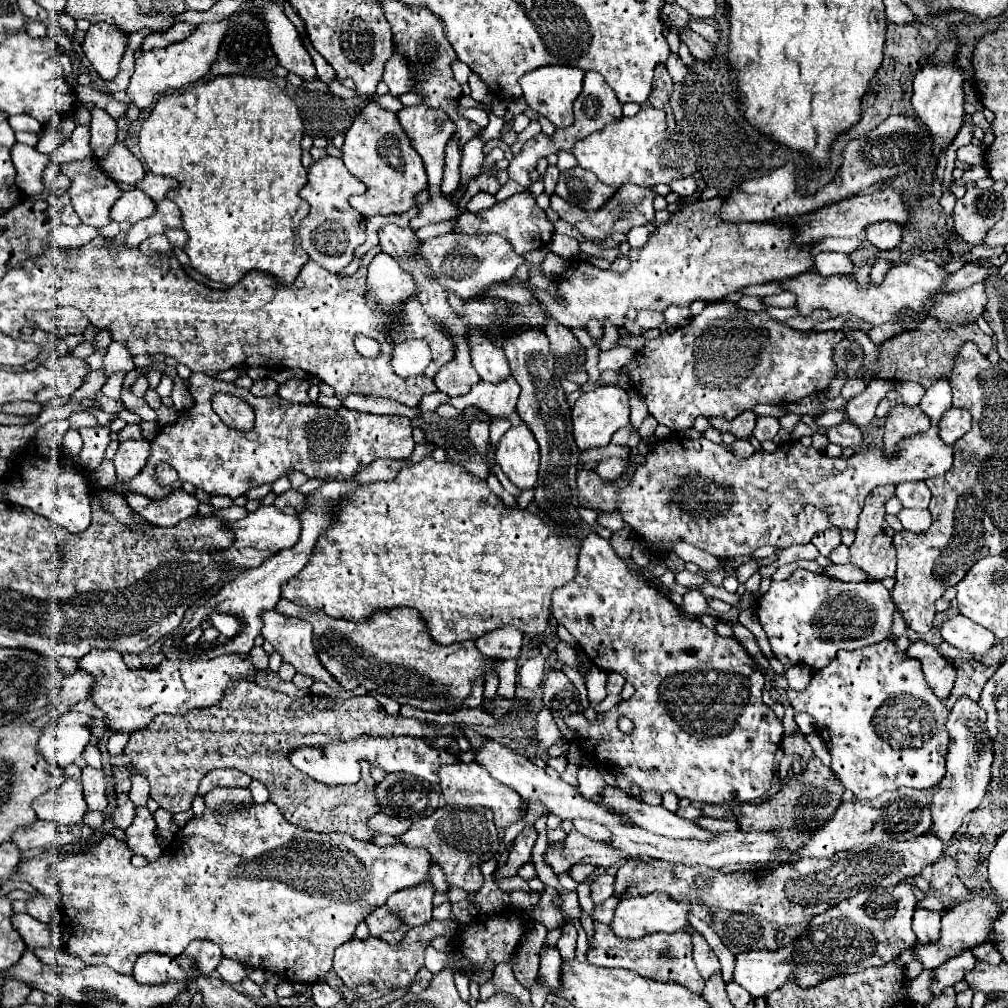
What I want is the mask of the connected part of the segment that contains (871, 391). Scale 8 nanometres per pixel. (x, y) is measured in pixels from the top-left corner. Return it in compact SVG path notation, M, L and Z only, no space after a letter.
M872 379L868 383L868 387L846 405L846 415L848 415L850 423L854 423L858 427L870 425L870 421L874 419L874 411L878 407L878 403L884 397L888 397L892 389L894 389L894 381Z

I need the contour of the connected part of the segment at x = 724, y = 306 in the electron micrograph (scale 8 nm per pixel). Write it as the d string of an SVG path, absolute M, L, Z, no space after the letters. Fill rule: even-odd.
M716 301L706 303L702 313L692 317L684 327L676 327L672 333L666 331L656 339L648 339L622 371L630 377L636 391L646 397L650 415L656 417L660 425L680 433L692 429L696 417L722 417L732 421L738 413L754 409L760 403L786 405L812 393L826 391L838 369L834 363L834 347L842 339L842 331L798 331L772 319L766 311L754 313L730 301Z

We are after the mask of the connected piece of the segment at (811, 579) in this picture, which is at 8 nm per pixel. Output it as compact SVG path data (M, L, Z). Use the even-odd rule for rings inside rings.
M802 569L794 571L788 579L772 581L756 609L774 655L786 655L788 665L804 663L812 669L826 667L840 649L854 651L888 639L892 611L890 591L880 581L844 583Z

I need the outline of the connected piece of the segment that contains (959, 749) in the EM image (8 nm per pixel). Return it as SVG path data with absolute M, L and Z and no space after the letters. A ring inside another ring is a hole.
M962 695L956 699L956 703L950 711L950 717L946 721L946 729L952 737L952 743L950 743L948 755L946 755L946 775L940 781L940 787L930 805L930 811L932 811L930 833L940 835L940 839L944 839L946 845L948 845L950 837L958 831L958 827L962 825L964 815L980 805L980 801L986 793L986 785L990 781L992 743L986 735L984 721L986 721L984 711L968 695Z

